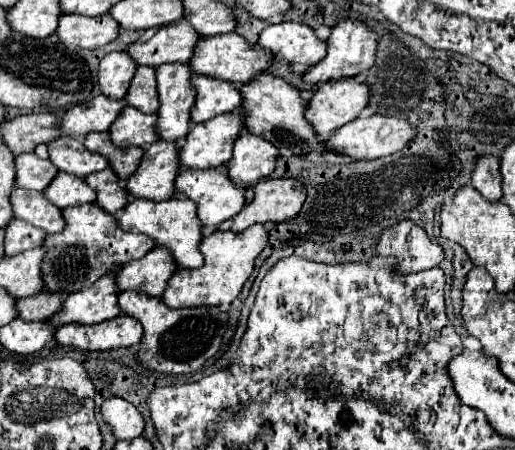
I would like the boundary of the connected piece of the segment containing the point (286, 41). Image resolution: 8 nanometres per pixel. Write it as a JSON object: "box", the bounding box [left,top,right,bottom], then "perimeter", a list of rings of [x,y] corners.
{"box":[257,22,327,66],"perimeter":[[[279,22],[267,26],[259,34],[257,46],[269,50],[275,60],[285,60],[293,66],[313,66],[327,54],[327,44],[321,42],[309,26],[299,22]]]}

